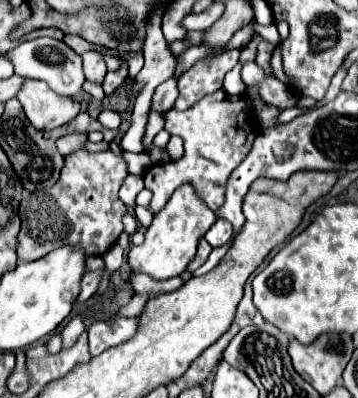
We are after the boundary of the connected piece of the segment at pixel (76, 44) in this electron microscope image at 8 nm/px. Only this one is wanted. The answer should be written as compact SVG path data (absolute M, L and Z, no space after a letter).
M65 35L63 41L79 55L93 47L93 44L88 43L78 35Z

